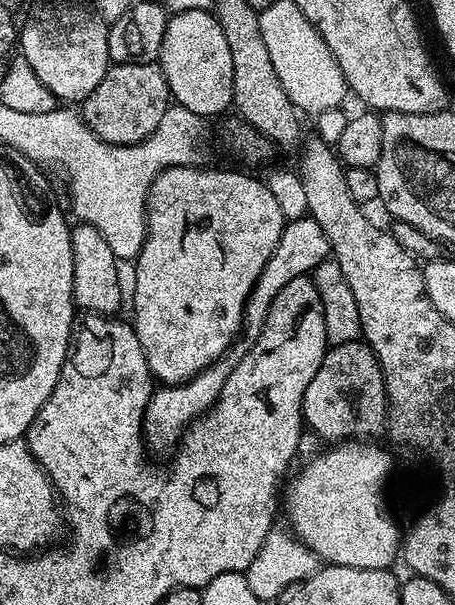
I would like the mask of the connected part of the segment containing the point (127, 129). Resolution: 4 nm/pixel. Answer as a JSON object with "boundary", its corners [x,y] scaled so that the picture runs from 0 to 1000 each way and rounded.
{"boundary":[[[264,102],[244,107],[229,132],[211,139],[211,152],[202,152],[202,159],[193,159],[178,169],[176,187],[180,200],[220,233],[248,241],[288,241],[314,235],[325,225],[334,225],[334,218],[343,218],[352,198],[360,198],[360,185],[376,172],[369,132],[354,109],[336,102]]]}

